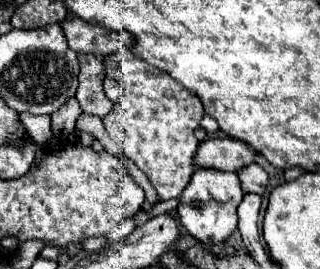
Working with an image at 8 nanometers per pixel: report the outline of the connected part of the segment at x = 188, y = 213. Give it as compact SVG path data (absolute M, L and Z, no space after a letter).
M198 168L178 200L180 204L176 210L180 216L180 224L188 230L188 234L192 234L196 240L204 244L220 244L228 240L230 234L236 230L236 224L238 224L236 208L242 196L244 192L240 188L240 180L236 172Z

